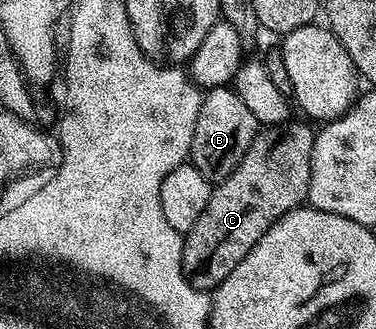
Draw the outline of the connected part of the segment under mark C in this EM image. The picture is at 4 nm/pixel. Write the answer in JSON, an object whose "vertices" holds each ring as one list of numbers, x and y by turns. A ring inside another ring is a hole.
{"vertices":[[294,121,263,129,255,136,236,172,211,189,200,220,185,231,182,271,198,290,213,291,226,279,228,272,252,252,256,240,260,240,274,222,309,199,316,130,309,121]]}

